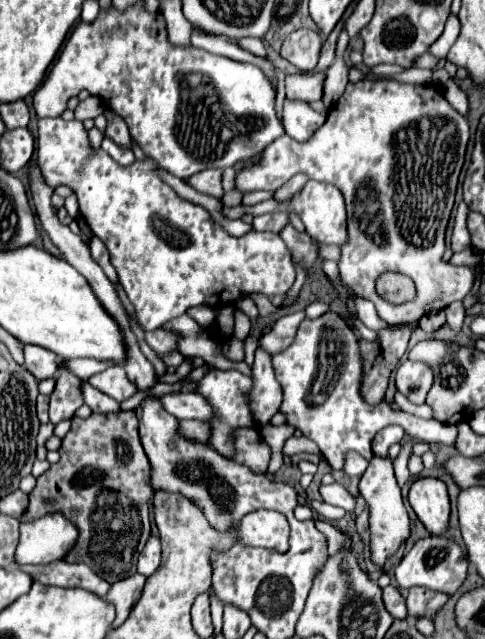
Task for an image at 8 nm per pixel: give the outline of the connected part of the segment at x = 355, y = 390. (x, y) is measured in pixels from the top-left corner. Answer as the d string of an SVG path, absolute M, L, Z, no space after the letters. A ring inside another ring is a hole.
M332 310L316 320L304 318L298 326L294 342L272 356L272 368L276 372L276 380L284 390L280 412L286 416L286 424L294 426L306 438L316 442L320 452L328 458L332 470L344 470L348 452L358 452L370 462L374 456L374 436L382 428L392 424L402 426L406 436L416 442L442 442L452 446L456 440L456 426L440 424L436 420L424 420L402 410L392 410L386 402L370 406L362 400L358 336L352 332L346 320Z

